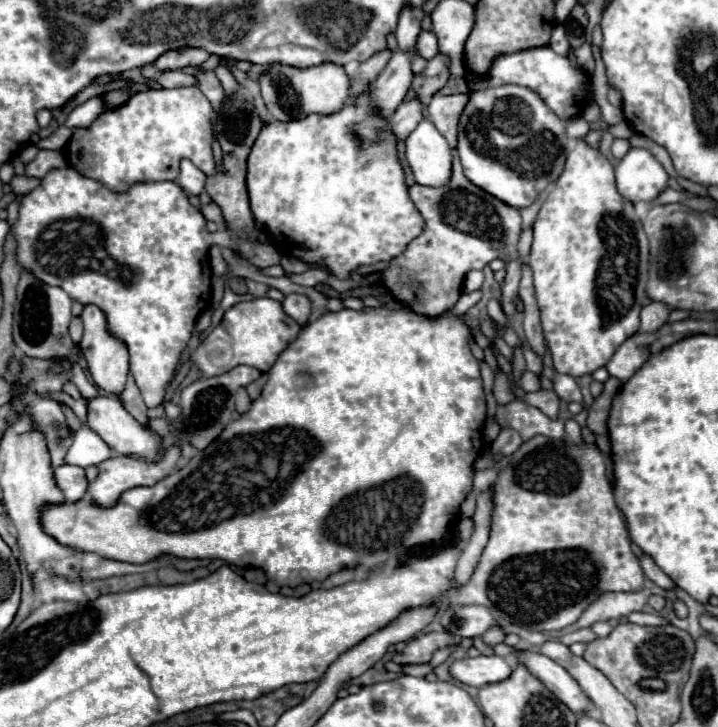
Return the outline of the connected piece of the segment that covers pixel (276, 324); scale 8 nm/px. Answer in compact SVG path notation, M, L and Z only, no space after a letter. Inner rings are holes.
M262 297L252 301L242 301L230 307L224 313L222 323L204 337L204 341L192 351L190 363L196 365L202 377L216 377L222 375L236 365L252 365L260 371L268 371L282 351L298 337L300 327L290 317L284 317L282 305L274 299Z

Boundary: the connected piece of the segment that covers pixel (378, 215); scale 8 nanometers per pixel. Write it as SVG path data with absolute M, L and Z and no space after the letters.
M368 85L354 101L346 101L340 111L330 115L310 113L294 121L268 121L248 155L246 189L254 219L264 225L276 241L304 247L296 259L324 267L338 279L350 279L362 265L398 257L406 245L424 231L424 217L408 195L404 169L398 161L396 135L386 129L390 117L372 111L370 89Z

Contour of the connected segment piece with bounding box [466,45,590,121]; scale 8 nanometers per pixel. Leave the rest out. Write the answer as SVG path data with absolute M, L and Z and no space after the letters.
M548 45L544 47L534 47L534 49L524 49L518 53L508 53L508 55L500 55L492 61L490 69L486 71L486 75L472 75L468 71L466 79L470 81L470 87L474 91L480 89L488 89L488 87L500 87L500 85L522 85L532 89L534 93L538 93L538 97L562 119L568 121L572 117L578 117L586 103L586 87L590 83L588 75L582 69L576 69L568 57L564 55L556 55Z

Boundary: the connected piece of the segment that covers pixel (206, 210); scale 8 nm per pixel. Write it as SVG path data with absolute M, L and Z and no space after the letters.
M204 203L204 205L200 205L200 211L202 211L202 215L204 215L208 221L214 221L214 223L218 223L218 225L224 223L224 219L220 217L220 209L218 209L216 203Z

